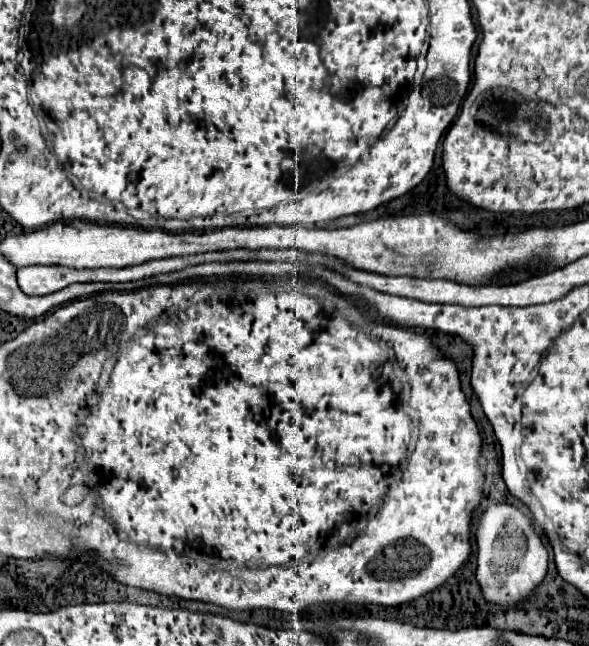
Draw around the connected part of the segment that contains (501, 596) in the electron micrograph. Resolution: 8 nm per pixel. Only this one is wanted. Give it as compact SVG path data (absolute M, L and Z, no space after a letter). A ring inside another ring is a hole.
M502 502L490 504L482 512L478 512L472 520L472 526L478 544L476 576L484 598L504 608L518 606L532 594L532 588L536 588L544 580L548 570L548 552L532 520L516 506Z

